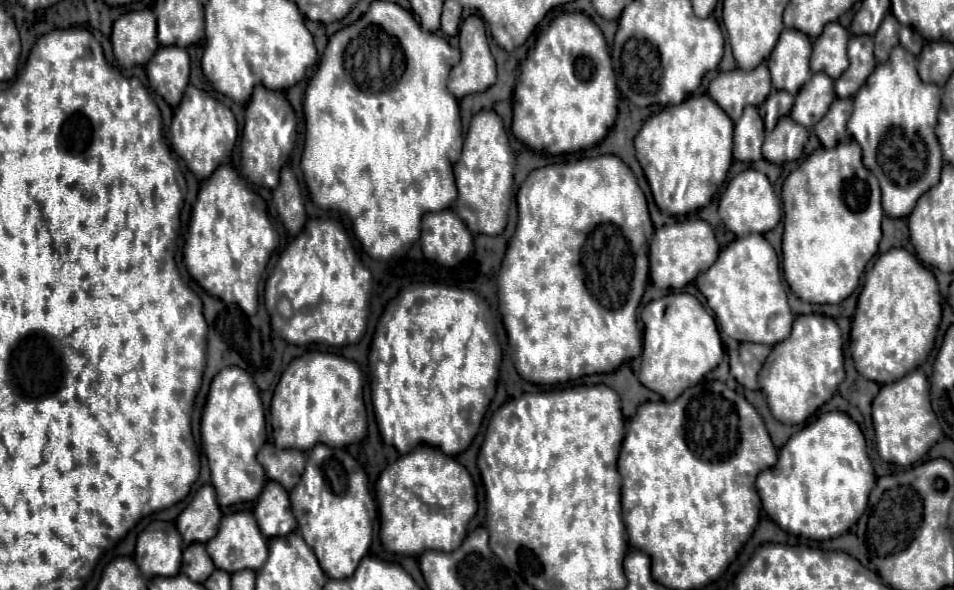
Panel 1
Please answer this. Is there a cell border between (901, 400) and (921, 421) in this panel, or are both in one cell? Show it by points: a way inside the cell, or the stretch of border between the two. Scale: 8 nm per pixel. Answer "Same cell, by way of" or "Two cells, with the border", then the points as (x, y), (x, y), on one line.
Same cell, by way of (899, 408), (918, 413)

